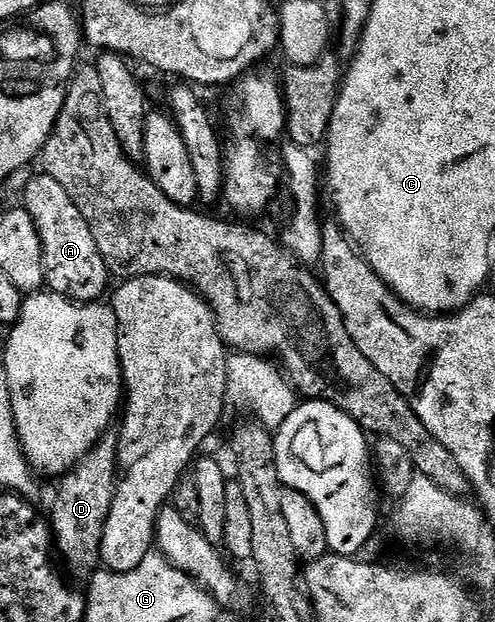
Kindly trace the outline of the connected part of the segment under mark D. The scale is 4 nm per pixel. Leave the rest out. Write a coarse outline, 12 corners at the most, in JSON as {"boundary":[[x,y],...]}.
{"boundary":[[110,430],[60,477],[56,551],[77,572],[102,563],[117,493]]}

